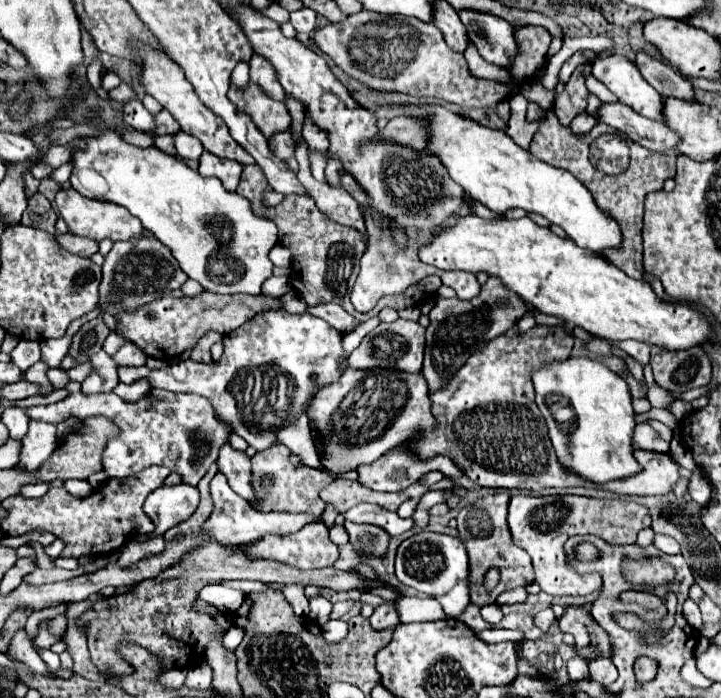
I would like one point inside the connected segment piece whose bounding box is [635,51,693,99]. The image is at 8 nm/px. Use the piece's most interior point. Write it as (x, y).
(665, 78)

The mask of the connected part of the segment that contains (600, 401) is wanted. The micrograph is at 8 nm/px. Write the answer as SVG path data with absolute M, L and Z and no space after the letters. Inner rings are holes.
M567 357L557 363L549 363L531 373L535 385L535 401L547 421L553 447L559 461L569 471L597 483L609 483L615 479L631 477L641 471L633 457L631 435L635 429L635 413L631 407L631 393L627 381L613 373L599 361L589 357ZM553 399L569 399L573 415L569 421L557 421L553 411L557 409Z

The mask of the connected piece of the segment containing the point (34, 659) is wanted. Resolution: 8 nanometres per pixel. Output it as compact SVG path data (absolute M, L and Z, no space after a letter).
M19 629L13 639L11 639L11 647L7 651L7 655L11 659L17 659L21 663L25 663L27 667L31 667L37 675L45 675L47 665L43 663L43 659L37 655L37 651L31 645L31 639L27 637L27 633L23 629Z

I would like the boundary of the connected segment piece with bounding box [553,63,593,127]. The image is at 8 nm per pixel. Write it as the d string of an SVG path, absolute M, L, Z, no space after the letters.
M581 63L575 71L573 71L568 83L565 84L564 91L557 96L553 103L553 111L557 113L559 121L567 127L579 113L585 111L587 107L587 97L589 91L585 87L585 79L587 75L591 75L591 63Z

